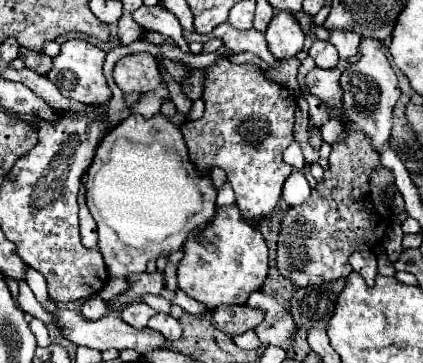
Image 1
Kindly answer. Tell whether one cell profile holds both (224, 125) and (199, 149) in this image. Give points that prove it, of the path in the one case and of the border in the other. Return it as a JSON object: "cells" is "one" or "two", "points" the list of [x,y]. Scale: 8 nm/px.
{"cells":"one","points":[[216,131]]}

